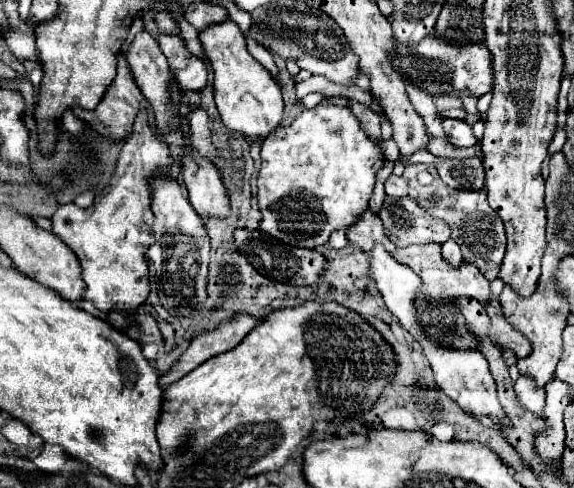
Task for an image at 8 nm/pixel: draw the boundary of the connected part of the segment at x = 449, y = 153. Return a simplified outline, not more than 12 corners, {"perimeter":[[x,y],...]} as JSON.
{"perimeter":[[431,136],[427,148],[437,157],[484,160],[481,143],[468,148],[453,148]]}

